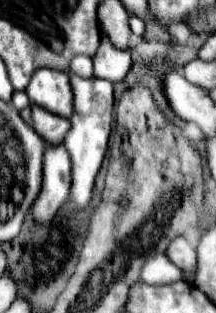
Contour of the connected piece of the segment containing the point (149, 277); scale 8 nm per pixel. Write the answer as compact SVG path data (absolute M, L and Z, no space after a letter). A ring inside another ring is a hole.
M154 254L146 260L142 268L142 282L146 284L174 284L174 280L184 280L182 270L174 266L164 254Z

